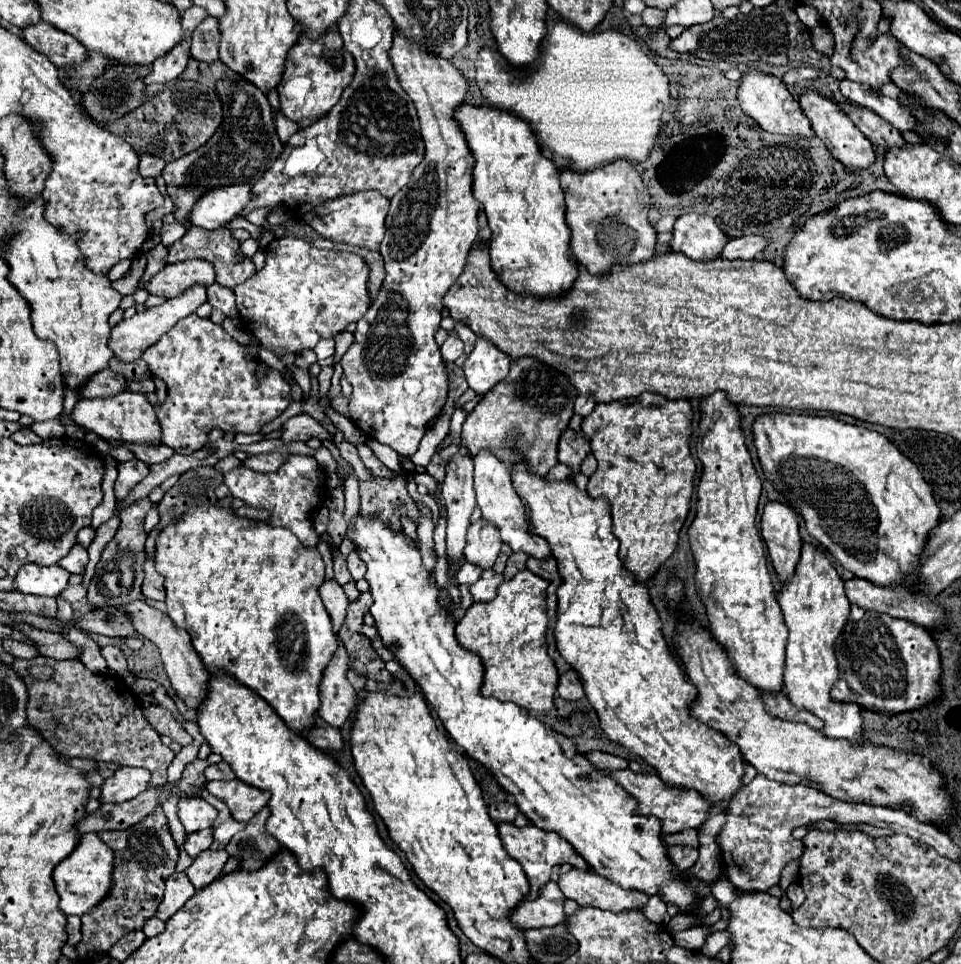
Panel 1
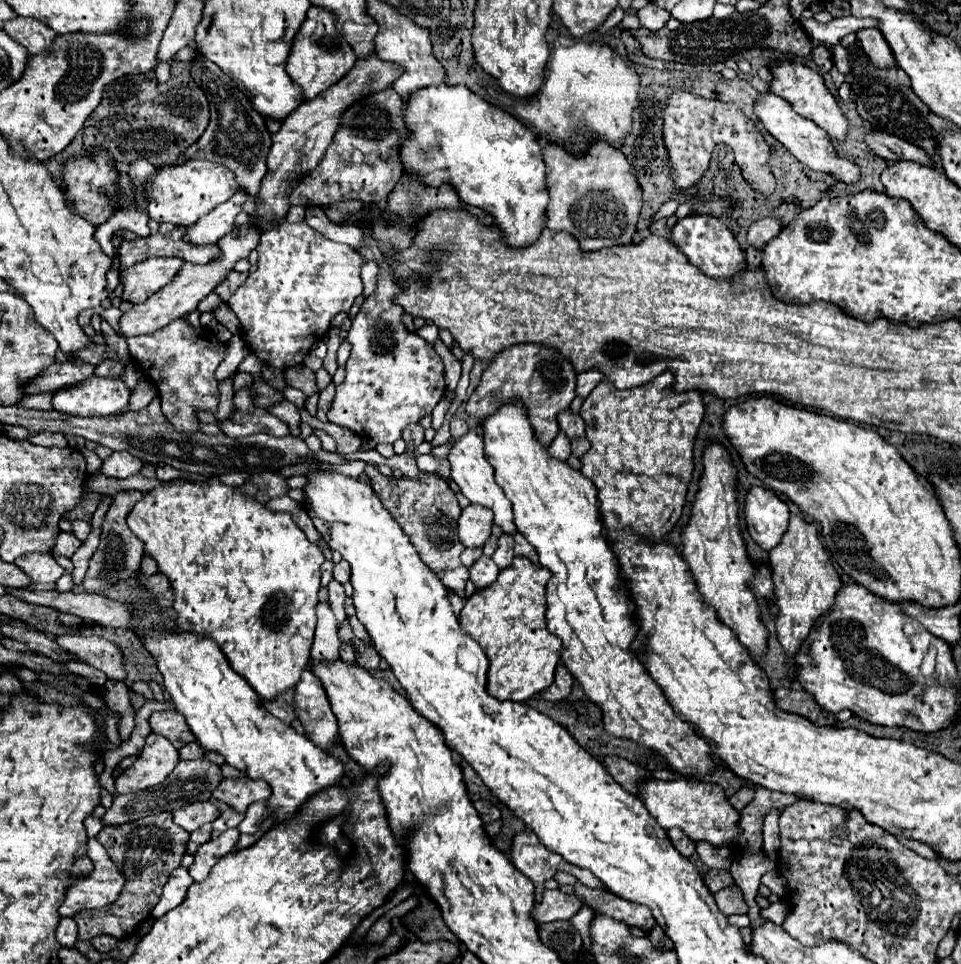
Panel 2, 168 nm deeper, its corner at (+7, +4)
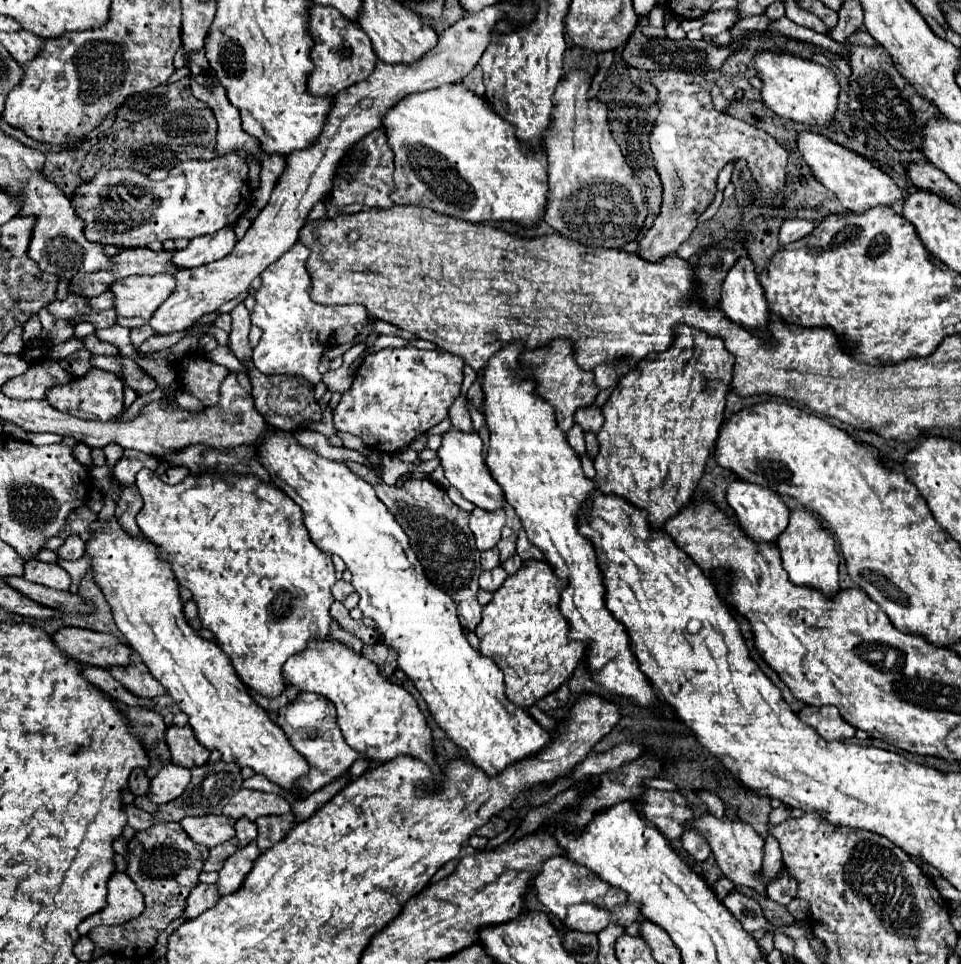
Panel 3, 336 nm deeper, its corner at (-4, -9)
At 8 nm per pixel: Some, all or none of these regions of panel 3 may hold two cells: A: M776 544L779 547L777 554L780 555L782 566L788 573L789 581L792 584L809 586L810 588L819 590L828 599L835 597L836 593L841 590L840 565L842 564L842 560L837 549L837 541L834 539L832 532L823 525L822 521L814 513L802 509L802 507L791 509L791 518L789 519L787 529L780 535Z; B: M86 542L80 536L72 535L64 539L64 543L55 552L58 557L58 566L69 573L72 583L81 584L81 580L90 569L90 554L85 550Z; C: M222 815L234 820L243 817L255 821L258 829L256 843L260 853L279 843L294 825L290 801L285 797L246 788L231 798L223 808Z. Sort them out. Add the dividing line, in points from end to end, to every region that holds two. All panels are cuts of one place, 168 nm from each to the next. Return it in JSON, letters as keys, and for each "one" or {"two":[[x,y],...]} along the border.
{"A":"one","B":{"two":[[85,551],[80,557],[73,560],[58,559]]},"C":{"two":[[289,813],[263,815],[254,820]]}}

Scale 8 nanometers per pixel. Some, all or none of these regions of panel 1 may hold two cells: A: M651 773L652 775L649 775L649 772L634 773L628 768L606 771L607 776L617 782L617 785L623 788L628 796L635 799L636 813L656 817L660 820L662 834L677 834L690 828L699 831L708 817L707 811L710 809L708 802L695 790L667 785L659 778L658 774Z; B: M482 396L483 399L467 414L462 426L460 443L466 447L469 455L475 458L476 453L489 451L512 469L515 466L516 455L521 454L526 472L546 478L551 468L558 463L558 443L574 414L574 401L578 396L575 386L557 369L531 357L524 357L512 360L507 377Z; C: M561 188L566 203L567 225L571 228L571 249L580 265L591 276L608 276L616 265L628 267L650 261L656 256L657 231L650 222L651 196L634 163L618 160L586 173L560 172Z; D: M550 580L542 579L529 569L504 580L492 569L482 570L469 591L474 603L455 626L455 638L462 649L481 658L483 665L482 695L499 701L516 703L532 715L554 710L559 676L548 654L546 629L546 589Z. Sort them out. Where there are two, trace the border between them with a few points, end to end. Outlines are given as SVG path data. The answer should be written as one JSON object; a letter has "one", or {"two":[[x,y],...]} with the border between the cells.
{"A":"one","B":"one","C":"one","D":{"two":[[503,579],[499,583],[492,600],[485,603],[475,602]]}}

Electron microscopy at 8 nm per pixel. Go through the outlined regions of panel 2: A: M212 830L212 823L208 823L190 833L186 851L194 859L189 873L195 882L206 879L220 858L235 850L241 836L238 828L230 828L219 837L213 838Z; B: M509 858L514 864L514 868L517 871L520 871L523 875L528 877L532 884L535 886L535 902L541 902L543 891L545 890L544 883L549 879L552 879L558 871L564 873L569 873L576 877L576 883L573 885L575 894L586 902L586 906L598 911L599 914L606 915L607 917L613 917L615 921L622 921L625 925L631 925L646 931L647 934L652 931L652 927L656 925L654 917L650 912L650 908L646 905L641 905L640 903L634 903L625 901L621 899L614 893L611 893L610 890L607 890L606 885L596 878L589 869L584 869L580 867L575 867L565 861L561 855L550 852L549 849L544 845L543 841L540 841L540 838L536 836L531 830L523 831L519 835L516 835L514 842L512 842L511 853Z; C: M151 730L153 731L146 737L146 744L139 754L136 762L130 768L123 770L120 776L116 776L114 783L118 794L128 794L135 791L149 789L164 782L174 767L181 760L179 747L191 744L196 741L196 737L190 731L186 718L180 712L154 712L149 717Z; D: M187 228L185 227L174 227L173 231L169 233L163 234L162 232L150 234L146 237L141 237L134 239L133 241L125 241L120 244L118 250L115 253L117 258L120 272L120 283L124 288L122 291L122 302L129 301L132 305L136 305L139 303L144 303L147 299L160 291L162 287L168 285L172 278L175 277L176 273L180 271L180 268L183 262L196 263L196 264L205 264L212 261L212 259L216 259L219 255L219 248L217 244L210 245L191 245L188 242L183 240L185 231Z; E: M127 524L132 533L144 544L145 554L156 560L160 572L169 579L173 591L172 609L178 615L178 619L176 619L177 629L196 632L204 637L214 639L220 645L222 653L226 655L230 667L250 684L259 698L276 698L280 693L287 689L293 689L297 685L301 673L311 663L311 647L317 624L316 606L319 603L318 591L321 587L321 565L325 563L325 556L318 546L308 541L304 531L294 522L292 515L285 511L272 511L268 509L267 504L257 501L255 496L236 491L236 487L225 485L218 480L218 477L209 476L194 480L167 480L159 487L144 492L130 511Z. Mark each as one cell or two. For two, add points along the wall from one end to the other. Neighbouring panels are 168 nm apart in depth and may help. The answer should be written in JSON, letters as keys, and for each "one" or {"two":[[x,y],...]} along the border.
{"A":{"two":[[213,838],[202,843],[195,850],[193,856]]},"B":{"two":[[576,882],[591,888],[606,890]]},"C":{"two":[[153,732],[165,736],[178,747]]},"D":{"two":[[183,261],[175,256],[150,256],[121,270]]},"E":"one"}

